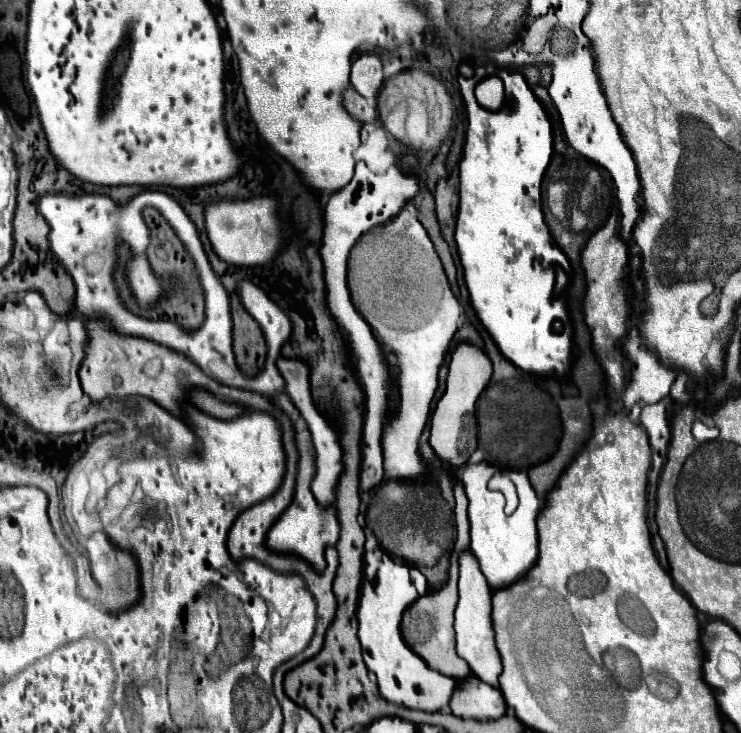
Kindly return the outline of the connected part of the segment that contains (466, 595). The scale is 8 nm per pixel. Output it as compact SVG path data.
M467 548L459 554L459 604L455 610L455 632L457 632L457 654L467 660L471 672L485 680L491 686L499 686L501 660L495 646L495 634L491 626L491 588L487 580L483 580L483 572L479 572L479 560Z

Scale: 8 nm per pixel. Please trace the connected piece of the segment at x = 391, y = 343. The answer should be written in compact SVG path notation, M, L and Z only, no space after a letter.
M403 208L393 220L377 226L373 232L379 236L361 236L351 250L347 286L353 306L391 356L399 392L399 404L387 414L383 428L385 470L395 470L391 472L395 478L419 476L423 464L419 464L417 440L429 418L439 366L457 330L461 304L449 286L427 230L413 210Z

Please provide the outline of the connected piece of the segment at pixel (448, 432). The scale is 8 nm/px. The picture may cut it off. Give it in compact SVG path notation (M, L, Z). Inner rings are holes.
M461 342L455 346L451 354L449 374L447 374L447 388L441 400L435 406L431 416L431 430L429 430L429 444L435 456L445 462L449 468L459 468L467 464L469 456L473 454L473 444L477 442L477 422L475 422L475 402L483 388L491 378L493 366L489 356L469 342Z

